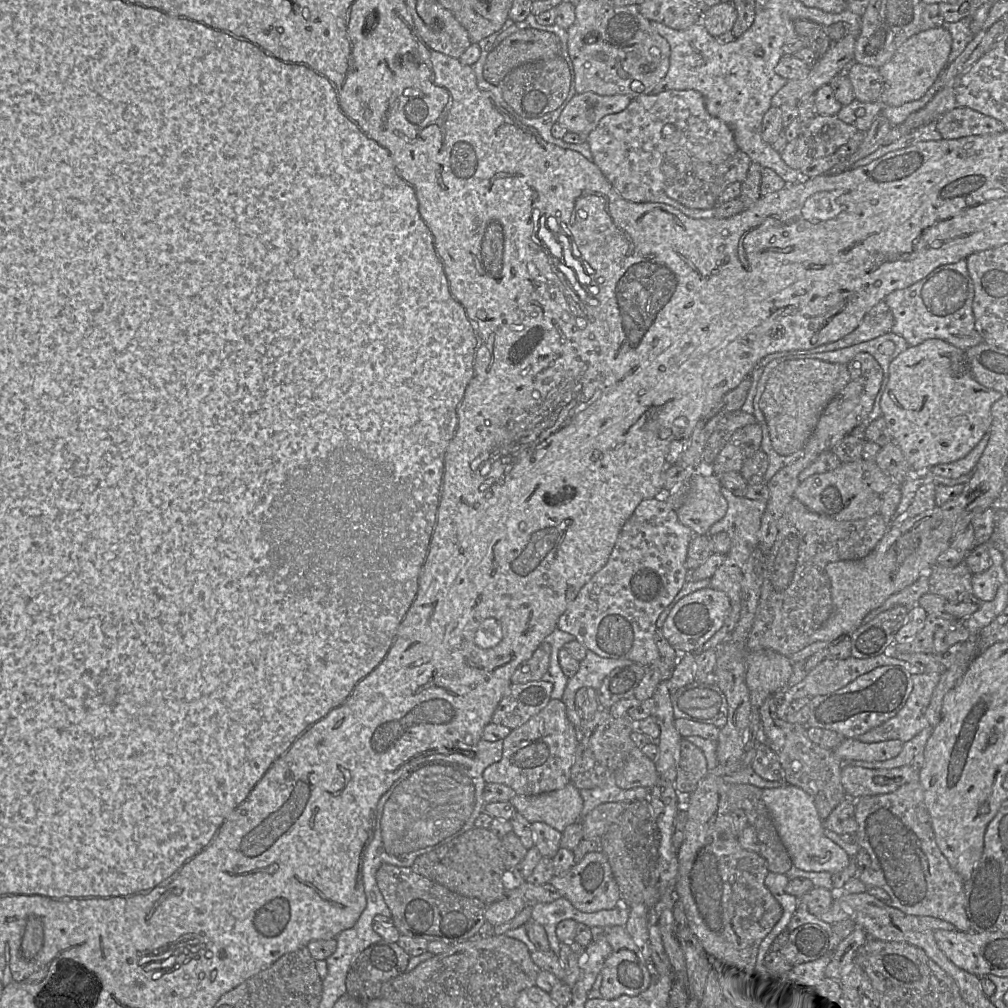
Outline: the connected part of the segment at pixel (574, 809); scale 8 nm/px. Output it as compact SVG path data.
M573 783L536 795L516 794L510 802L530 823L545 822L559 831L581 820L583 799Z

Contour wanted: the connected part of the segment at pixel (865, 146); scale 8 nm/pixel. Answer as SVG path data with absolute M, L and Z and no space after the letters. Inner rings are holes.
M879 114L872 122L869 130L866 131L865 138L859 148L850 156L835 165L826 174L838 174L849 169L860 159L868 156L883 145L883 140L889 133L892 125L889 120L882 114Z

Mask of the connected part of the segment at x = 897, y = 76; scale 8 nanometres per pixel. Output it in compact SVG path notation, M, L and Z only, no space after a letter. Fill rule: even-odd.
M943 26L917 33L905 41L893 57L879 68L883 78L882 103L901 106L923 97L947 67L951 47L951 34Z

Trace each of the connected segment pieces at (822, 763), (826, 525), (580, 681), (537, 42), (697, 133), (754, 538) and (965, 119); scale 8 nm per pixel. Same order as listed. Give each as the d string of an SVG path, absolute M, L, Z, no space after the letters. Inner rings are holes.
M774 693L759 708L762 721L762 739L776 753L784 771L786 783L797 786L808 793L823 822L832 811L846 798L841 784L843 762L834 751L812 742L807 735L807 725L788 722L777 715Z
M793 498L778 520L774 545L769 551L762 551L766 554L765 577L754 623L746 641L747 650L770 650L790 658L809 645L809 638L828 620L833 611L831 583L825 572L826 565L830 562L865 558L885 535L888 527L889 523L880 513L865 519L839 521L812 512Z
M587 649L586 656L580 661L578 671L568 679L561 698L566 707L567 717L575 728L578 729L583 721L581 708L577 708L575 704L576 691L581 687L592 687L597 690L612 670L632 663L634 662L628 659L601 657Z
M534 28L519 29L488 54L483 77L488 83L498 86L516 67L559 55L560 39L556 34Z
M667 90L655 95L633 98L622 112L602 118L598 126L588 134L587 143L593 155L593 163L606 180L623 199L634 203L652 202L657 195L665 194L662 163L669 147L683 150L692 159L709 164L719 164L739 150L731 128L724 121L709 114L703 95L695 90ZM666 126L675 127L675 134L670 136L669 140L662 134Z
M723 486L721 488L721 492L728 503L727 512L721 520L717 521L710 527L707 534L713 536L720 532L726 532L730 536L731 546L729 552L725 555L723 564L716 570L710 579L705 578L698 581L687 580L672 603L663 610L656 621L656 627L661 628L674 605L681 598L696 590L711 587L726 593L730 600L730 610L724 624L708 641L703 644L702 647L694 653L709 649L717 649L720 644L730 638L731 632L736 627L741 612L741 581L744 573L744 566L752 551L759 545L761 519L766 510L765 502L735 496L731 491L729 491L729 489Z
M968 107L955 108L936 120L942 139L958 139L971 135L988 135L1004 132L1004 125L997 119Z

